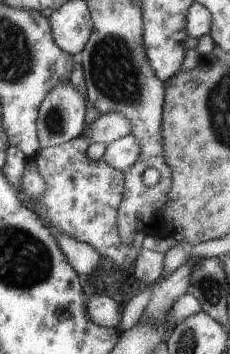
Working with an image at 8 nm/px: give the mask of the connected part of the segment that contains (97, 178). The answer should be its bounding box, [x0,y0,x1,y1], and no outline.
[23,136,138,273]

